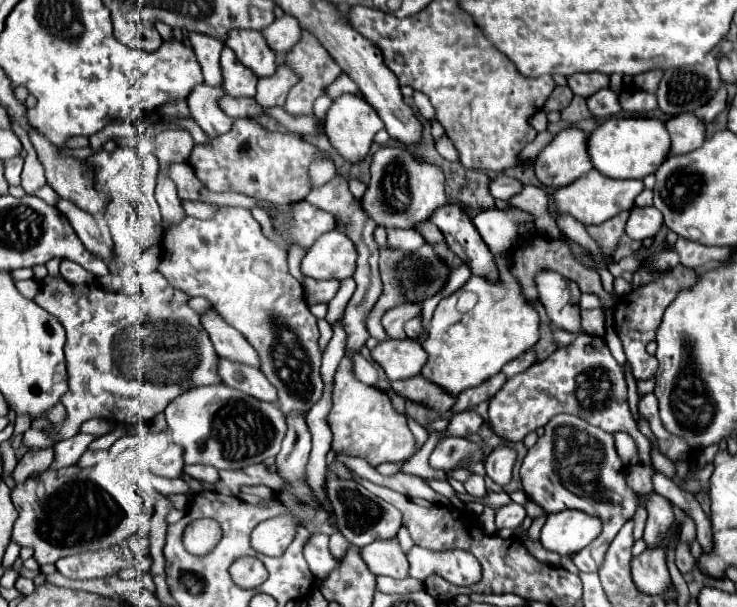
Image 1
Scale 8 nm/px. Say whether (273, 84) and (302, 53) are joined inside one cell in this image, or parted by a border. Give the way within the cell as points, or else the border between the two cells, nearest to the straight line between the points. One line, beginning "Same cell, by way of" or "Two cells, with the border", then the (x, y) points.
Two cells, with the border (283, 58), (300, 76), (299, 83), (292, 87), (283, 106)

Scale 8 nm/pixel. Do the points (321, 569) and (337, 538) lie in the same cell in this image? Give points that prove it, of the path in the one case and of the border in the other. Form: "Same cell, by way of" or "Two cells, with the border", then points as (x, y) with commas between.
Two cells, with the border (329, 537), (330, 552), (335, 557), (343, 557)

